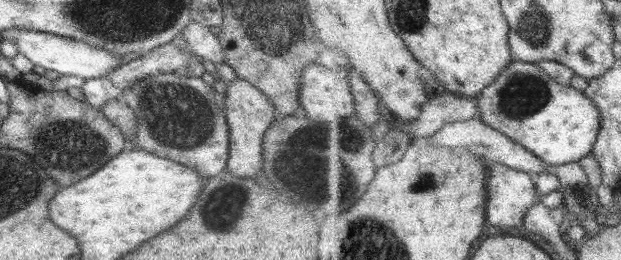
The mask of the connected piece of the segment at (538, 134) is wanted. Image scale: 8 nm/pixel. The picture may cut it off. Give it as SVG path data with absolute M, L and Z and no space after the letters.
M513 61L478 97L481 120L494 129L505 133L528 151L552 165L562 165L580 161L582 157L594 152L596 140L602 128L602 113L599 106L586 93L557 82L538 64Z

